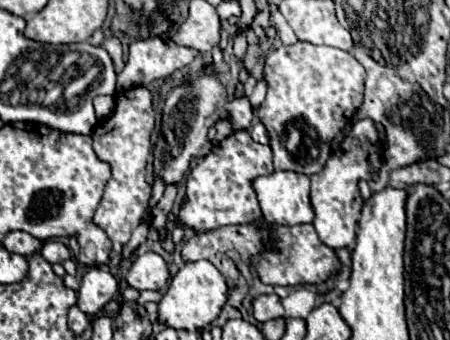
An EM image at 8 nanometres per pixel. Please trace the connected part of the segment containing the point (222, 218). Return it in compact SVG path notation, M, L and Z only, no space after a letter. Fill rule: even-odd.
M234 131L230 137L212 147L212 151L196 163L188 177L186 205L178 213L178 223L194 231L212 231L224 225L252 223L262 217L252 181L260 175L270 175L272 149L252 141L248 131Z

